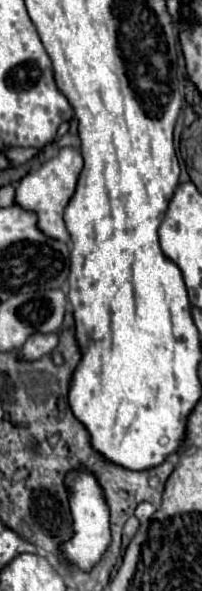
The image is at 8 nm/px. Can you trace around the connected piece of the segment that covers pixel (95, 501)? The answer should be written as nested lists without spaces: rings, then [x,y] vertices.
[[[71,472],[65,484],[69,488],[69,504],[71,504],[71,514],[73,514],[73,538],[63,544],[63,558],[81,570],[91,570],[107,552],[109,542],[111,542],[109,508],[105,504],[103,490],[93,474]]]

